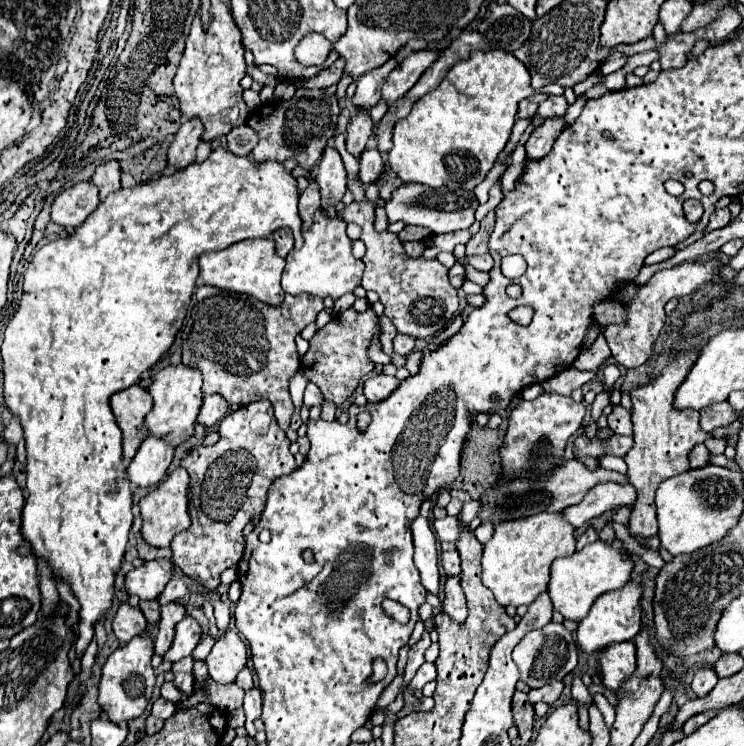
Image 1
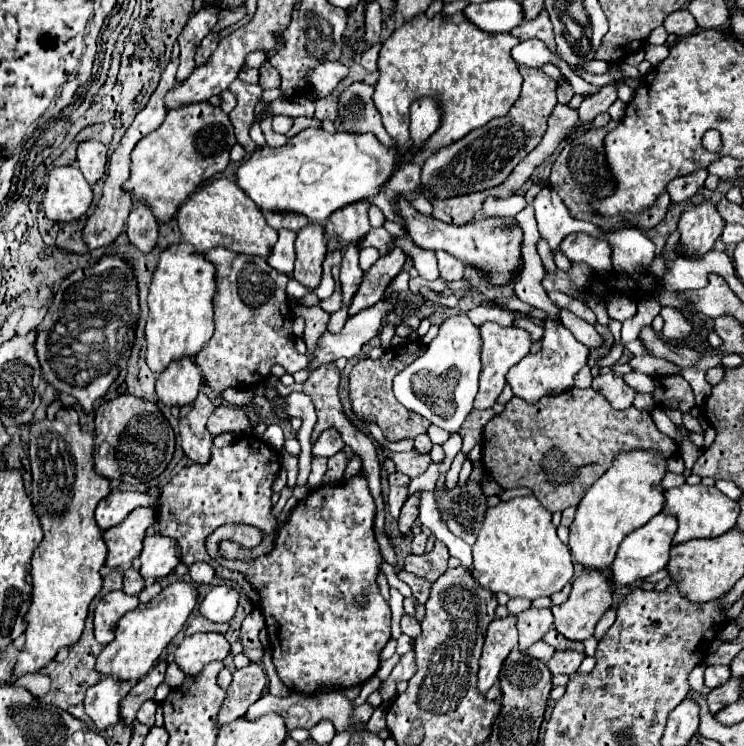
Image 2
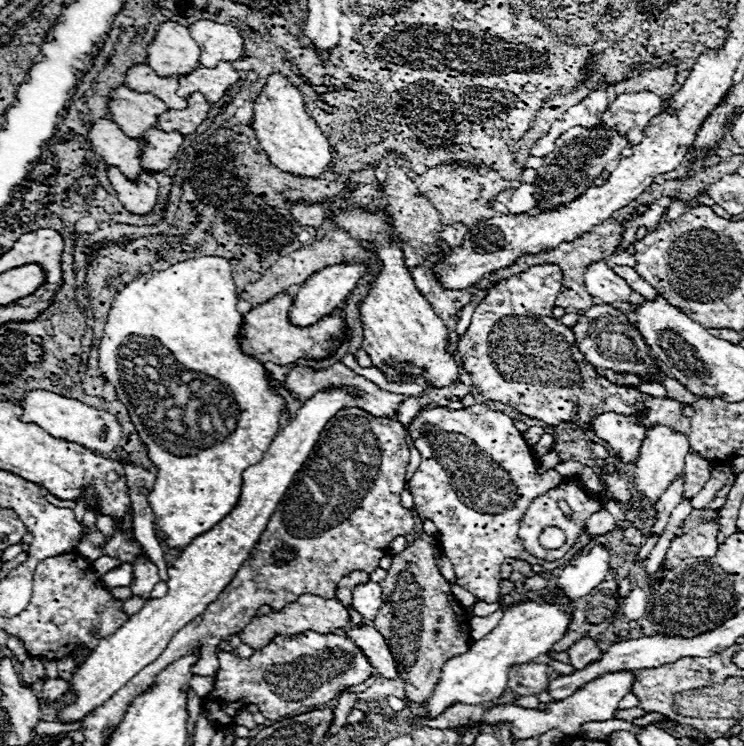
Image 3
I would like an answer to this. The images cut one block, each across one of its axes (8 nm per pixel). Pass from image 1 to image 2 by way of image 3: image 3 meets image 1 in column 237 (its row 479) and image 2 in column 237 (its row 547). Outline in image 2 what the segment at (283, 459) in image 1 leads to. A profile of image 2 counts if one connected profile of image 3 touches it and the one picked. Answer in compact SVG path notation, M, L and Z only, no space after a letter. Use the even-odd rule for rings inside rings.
M242 436L240 440L224 446L212 448L212 458L208 464L190 464L182 468L160 494L158 504L158 530L162 536L170 536L178 540L182 550L182 562L192 566L196 562L208 562L220 580L238 584L246 596L256 600L256 590L244 578L228 578L228 570L222 570L206 552L204 540L218 526L244 522L260 528L264 533L262 544L258 548L260 555L267 554L274 545L276 518L270 514L272 508L272 484L276 474L280 472L280 452L270 444L260 440L258 436Z

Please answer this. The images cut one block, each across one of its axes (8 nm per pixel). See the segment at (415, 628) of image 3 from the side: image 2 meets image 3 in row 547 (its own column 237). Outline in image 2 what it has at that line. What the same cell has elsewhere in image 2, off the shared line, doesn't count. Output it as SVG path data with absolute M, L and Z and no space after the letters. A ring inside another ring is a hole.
M218 406L208 420L208 432L212 436L218 436L222 432L234 432L238 436L248 436L252 434L252 424L242 408Z

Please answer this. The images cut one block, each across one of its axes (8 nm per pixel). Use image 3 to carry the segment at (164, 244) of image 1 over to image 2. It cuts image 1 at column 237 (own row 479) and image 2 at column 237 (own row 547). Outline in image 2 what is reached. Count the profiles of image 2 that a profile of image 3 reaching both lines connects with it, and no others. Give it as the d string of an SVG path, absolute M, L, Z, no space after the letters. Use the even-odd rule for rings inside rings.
M308 128L296 134L294 138L288 138L288 142L280 148L270 148L262 146L254 150L254 154L244 160L244 164L236 170L236 184L240 190L244 190L262 210L272 210L272 212L294 212L294 214L304 214L312 222L324 222L334 210L358 202L358 200L372 200L376 196L378 188L386 184L390 178L392 170L396 168L398 158L392 150L382 146L376 136L372 134L346 134L346 132L324 132Z

